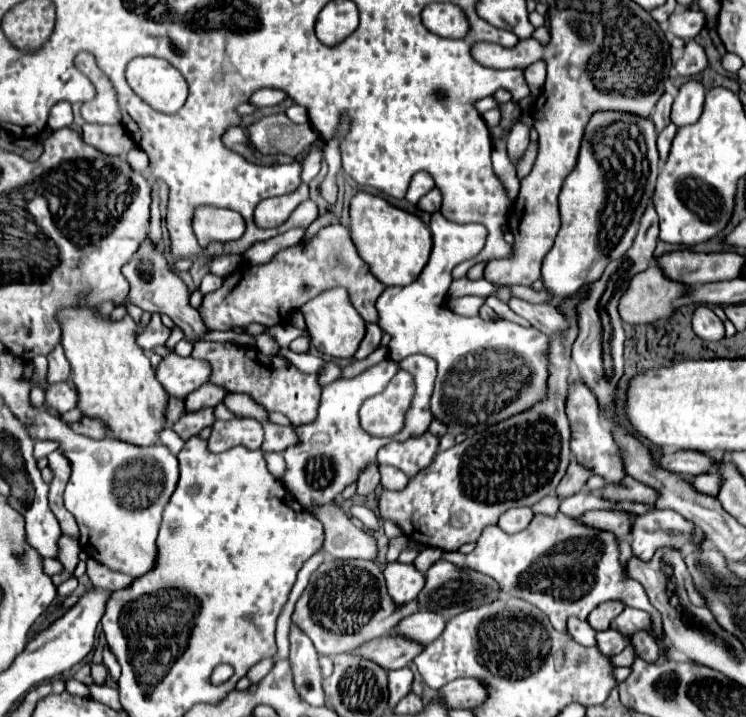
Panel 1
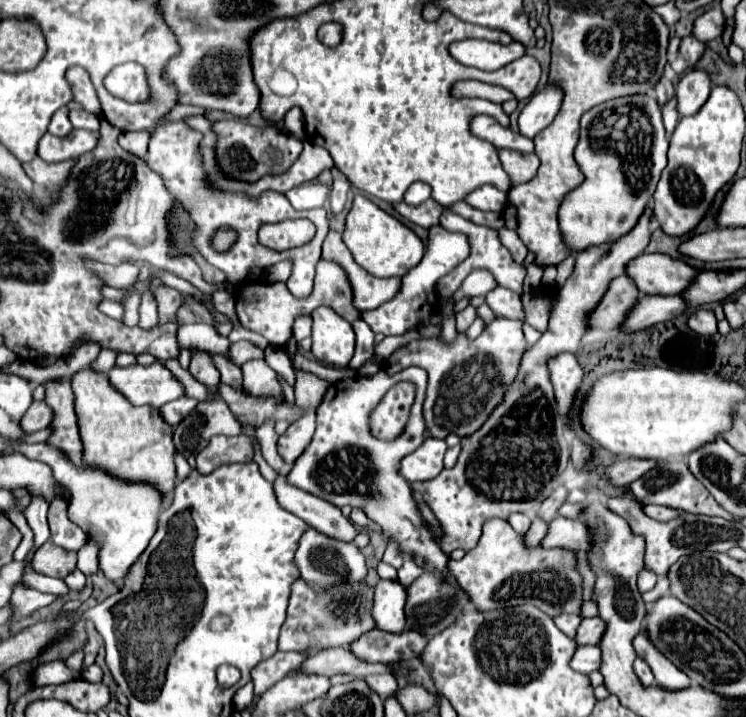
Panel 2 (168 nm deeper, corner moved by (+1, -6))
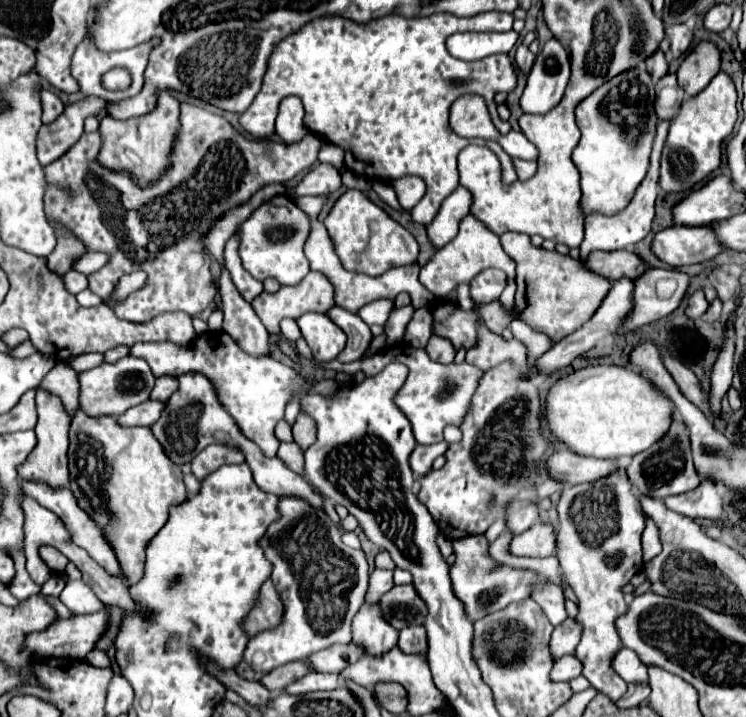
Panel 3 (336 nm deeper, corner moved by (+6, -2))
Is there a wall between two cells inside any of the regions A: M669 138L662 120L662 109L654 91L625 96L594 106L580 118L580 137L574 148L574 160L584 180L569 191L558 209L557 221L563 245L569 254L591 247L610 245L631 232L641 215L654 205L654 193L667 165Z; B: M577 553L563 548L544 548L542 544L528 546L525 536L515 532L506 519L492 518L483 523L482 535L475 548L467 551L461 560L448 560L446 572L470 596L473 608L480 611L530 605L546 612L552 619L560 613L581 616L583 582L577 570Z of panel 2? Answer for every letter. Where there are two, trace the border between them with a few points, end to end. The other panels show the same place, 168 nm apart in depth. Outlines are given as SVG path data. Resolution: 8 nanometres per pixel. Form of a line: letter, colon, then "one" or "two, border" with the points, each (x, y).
A: one
B: one

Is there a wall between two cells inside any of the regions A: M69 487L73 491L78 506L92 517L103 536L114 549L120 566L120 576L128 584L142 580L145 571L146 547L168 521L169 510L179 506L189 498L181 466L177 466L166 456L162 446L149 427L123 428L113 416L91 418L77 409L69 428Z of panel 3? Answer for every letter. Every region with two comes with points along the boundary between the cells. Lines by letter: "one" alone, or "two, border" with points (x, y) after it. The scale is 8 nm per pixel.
A: one

